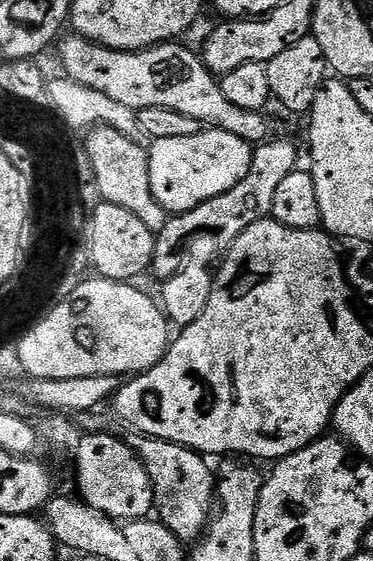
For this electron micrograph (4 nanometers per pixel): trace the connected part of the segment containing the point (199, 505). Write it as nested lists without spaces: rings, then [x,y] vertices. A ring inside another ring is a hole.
[[[139,437],[136,449],[154,485],[157,517],[183,544],[201,538],[216,506],[216,474],[203,455],[159,438]]]

